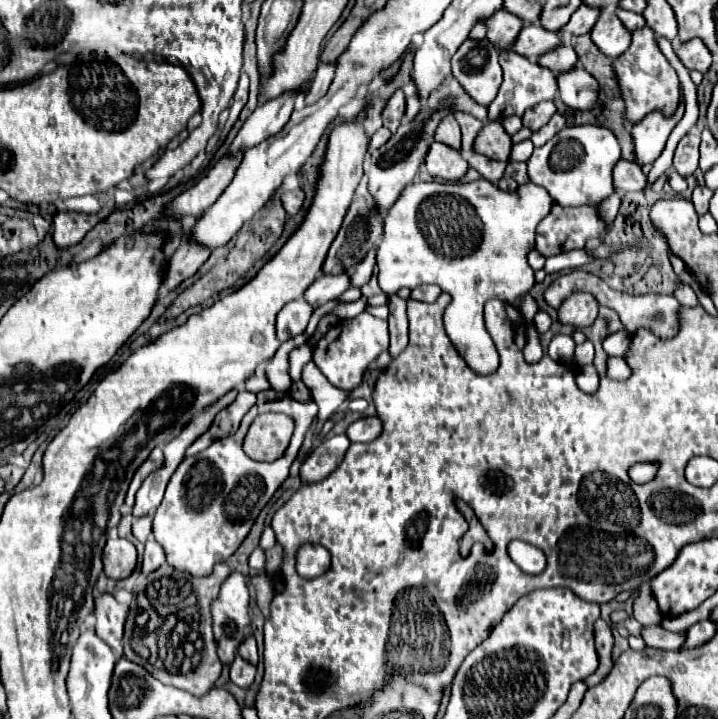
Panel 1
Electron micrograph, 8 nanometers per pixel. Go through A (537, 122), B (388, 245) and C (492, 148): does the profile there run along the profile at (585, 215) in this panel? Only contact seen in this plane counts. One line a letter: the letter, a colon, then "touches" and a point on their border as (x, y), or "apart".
A: apart
B: touches (539, 223)
C: apart

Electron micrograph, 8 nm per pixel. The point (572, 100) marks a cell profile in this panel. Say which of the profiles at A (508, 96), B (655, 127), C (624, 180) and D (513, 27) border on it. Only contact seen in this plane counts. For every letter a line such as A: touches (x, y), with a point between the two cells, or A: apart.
A: touches (556, 85)
B: apart
C: apart
D: apart

